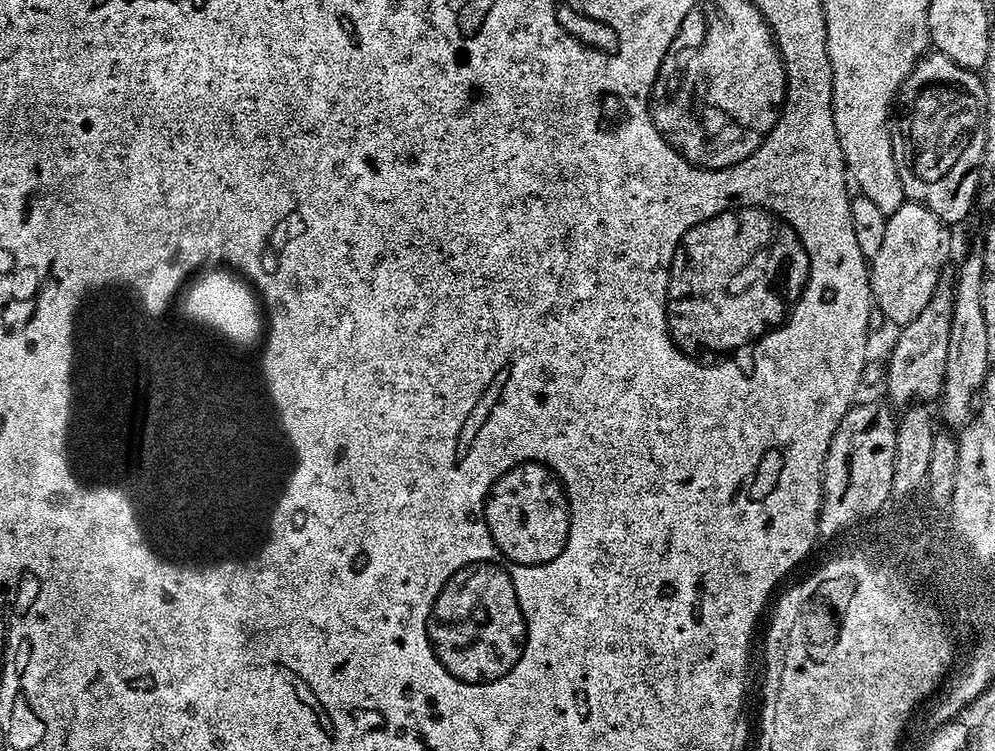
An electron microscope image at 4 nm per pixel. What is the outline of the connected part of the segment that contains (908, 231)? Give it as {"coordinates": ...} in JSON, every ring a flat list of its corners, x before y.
{"coordinates":[[905,202,888,218,882,251,870,261,872,298,879,315,881,312,897,326,903,326,914,322,930,306,940,276,949,267,947,231,944,221,921,204]]}

